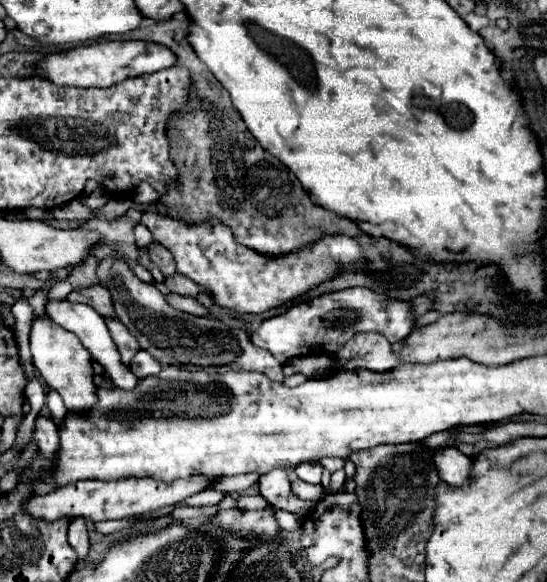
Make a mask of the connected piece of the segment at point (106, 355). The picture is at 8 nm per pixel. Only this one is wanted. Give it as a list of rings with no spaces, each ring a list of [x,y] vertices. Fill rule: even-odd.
[[[47,300],[45,314],[47,314],[55,324],[59,324],[59,326],[63,326],[65,330],[73,332],[73,334],[81,340],[81,344],[89,350],[89,354],[93,356],[93,360],[99,362],[99,364],[105,368],[105,372],[109,374],[109,378],[113,380],[115,386],[119,386],[119,388],[123,388],[123,390],[135,388],[137,376],[121,362],[121,356],[119,356],[119,352],[117,352],[115,342],[113,342],[111,336],[109,336],[109,330],[107,330],[107,326],[105,326],[105,320],[103,320],[91,306],[87,306],[87,304],[73,304],[73,302],[69,302],[69,300]]]

